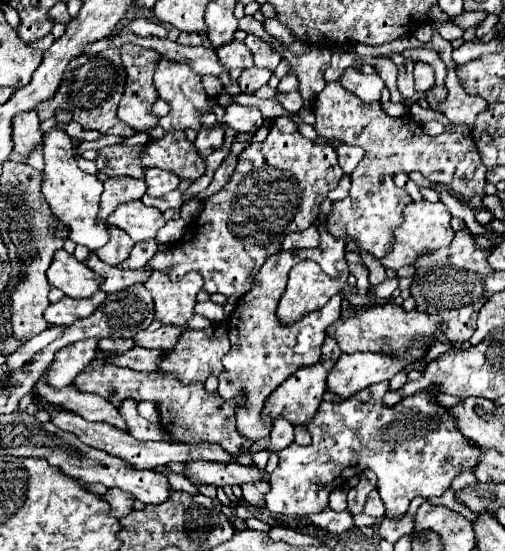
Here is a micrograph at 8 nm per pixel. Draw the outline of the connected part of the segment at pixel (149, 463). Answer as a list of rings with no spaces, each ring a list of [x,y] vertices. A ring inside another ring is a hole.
[[[33,395],[35,399],[35,405],[37,409],[43,409],[51,415],[51,423],[65,429],[65,431],[71,431],[75,433],[83,443],[95,447],[95,449],[103,449],[111,455],[117,455],[121,459],[125,459],[127,463],[131,463],[133,467],[137,469],[155,469],[159,465],[167,465],[171,461],[181,461],[181,463],[187,463],[187,461],[199,461],[199,459],[207,459],[207,461],[233,461],[233,457],[229,453],[225,453],[219,445],[215,443],[165,443],[165,441],[137,441],[129,431],[123,431],[123,429],[117,429],[113,425],[107,425],[107,423],[93,423],[93,421],[85,421],[81,415],[61,407],[61,405],[53,405],[53,403],[47,403],[47,401],[41,401],[37,395]]]

